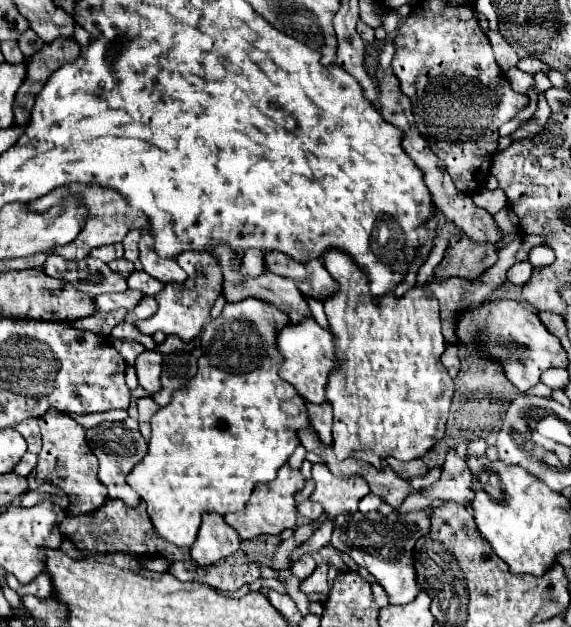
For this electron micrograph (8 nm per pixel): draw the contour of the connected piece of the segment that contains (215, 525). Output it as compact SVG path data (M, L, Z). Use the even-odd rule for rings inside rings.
M204 514L198 540L190 548L191 560L194 560L198 566L216 564L234 554L240 548L240 542L242 540L238 532L230 524L226 524L222 516Z

